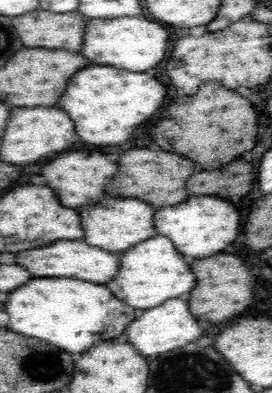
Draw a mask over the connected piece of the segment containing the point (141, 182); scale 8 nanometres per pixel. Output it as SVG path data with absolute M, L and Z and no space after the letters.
M130 149L120 157L120 171L116 179L108 185L108 195L112 197L138 198L148 202L155 208L176 205L186 201L188 194L186 181L196 173L196 163L182 155L174 155L168 151L152 151L152 149Z

